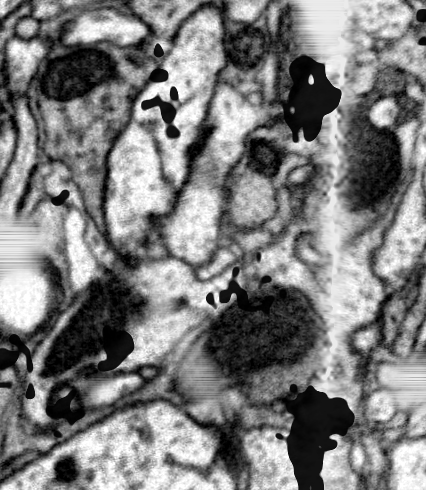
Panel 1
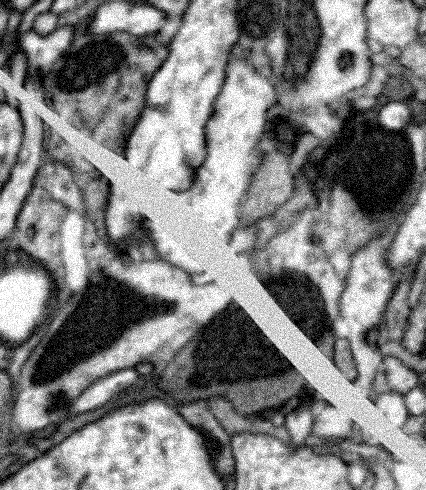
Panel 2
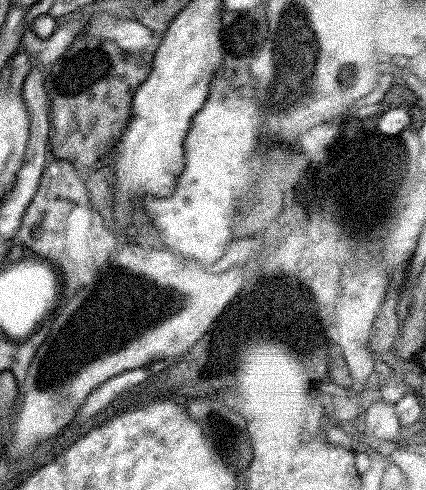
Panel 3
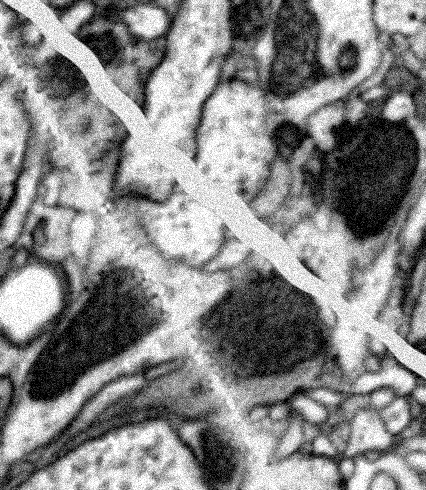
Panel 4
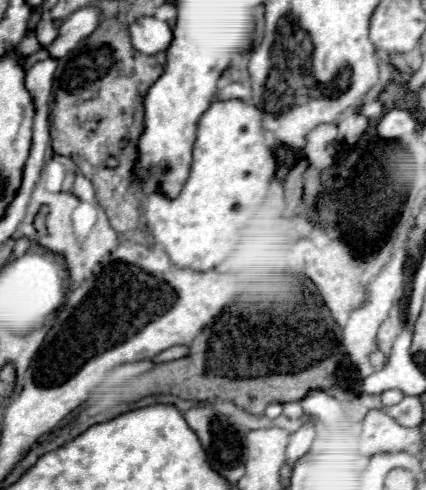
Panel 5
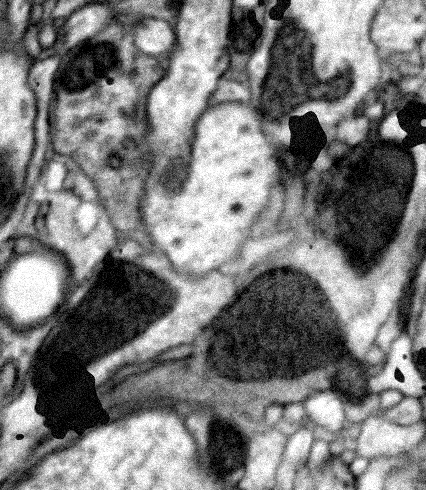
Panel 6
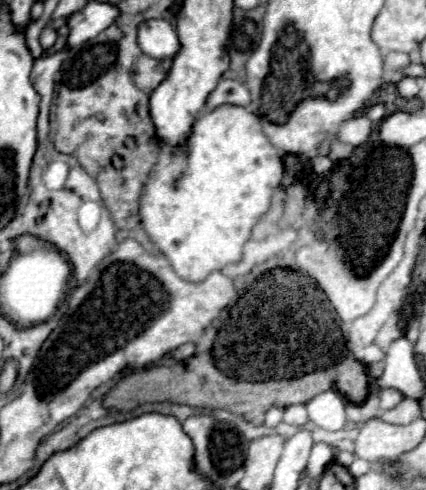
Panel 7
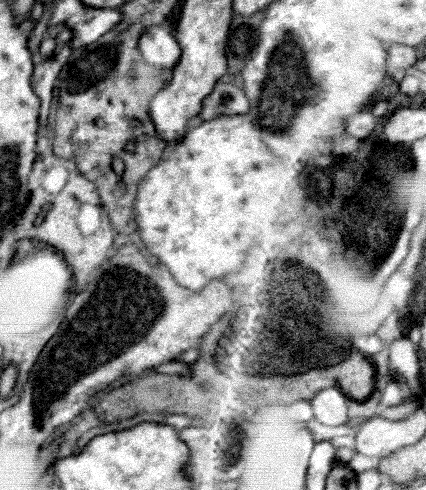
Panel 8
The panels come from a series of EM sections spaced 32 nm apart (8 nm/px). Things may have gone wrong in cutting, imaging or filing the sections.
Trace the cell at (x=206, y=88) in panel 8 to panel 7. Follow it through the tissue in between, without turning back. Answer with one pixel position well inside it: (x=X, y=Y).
(x=203, y=25)

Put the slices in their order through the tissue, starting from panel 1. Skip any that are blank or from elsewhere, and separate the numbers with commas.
1, 2, 3, 4, 5, 6, 7, 8

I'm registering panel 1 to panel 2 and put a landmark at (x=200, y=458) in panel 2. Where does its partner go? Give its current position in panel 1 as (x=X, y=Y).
(x=210, y=460)

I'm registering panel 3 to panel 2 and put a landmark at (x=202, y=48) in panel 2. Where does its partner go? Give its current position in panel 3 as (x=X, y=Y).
(x=183, y=67)

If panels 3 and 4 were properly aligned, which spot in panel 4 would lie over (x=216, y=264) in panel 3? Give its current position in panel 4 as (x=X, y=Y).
(x=205, y=263)

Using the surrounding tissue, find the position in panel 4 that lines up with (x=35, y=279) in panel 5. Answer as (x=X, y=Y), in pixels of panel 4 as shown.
(x=37, y=287)

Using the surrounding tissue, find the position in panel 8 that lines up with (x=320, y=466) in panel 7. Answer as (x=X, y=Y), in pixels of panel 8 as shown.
(x=322, y=460)

